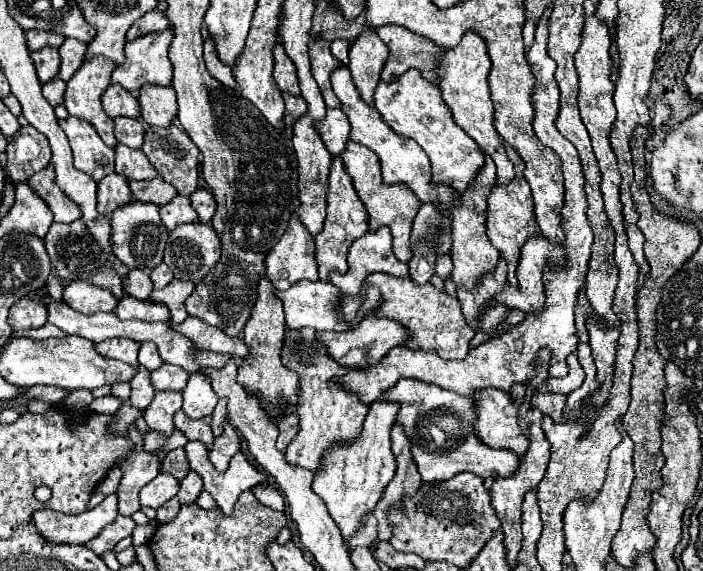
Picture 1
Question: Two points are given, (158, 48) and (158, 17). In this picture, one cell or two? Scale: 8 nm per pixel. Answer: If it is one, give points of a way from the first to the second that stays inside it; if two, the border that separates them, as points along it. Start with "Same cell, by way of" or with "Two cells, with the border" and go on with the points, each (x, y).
Two cells, with the border (127, 41), (135, 40), (140, 36), (151, 34), (152, 32), (163, 32), (164, 30), (167, 30), (167, 27), (170, 27)

